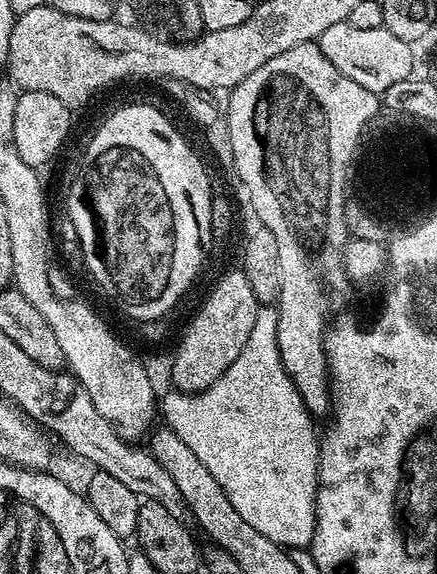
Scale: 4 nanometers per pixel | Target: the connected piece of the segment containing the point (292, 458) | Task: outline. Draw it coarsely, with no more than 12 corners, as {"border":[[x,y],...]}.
{"border":[[277,306],[165,426],[236,513],[309,548],[320,435],[280,361]]}

